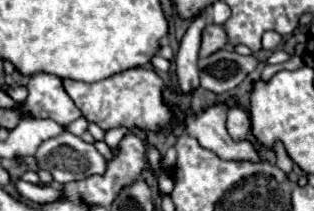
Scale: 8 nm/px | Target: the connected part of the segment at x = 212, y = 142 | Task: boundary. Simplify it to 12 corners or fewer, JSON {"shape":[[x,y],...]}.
{"shape":[[213,105],[183,119],[185,133],[221,159],[259,161],[249,141],[235,143],[225,111]]}

